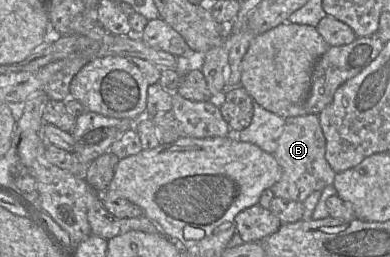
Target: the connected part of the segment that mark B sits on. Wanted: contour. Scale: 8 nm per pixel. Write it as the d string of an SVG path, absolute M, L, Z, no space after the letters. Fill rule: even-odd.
M317 114L285 118L285 126L278 139L277 149L273 153L282 170L280 180L270 189L275 197L304 202L316 190L322 191L332 185L336 172L325 157L326 138L320 126Z

